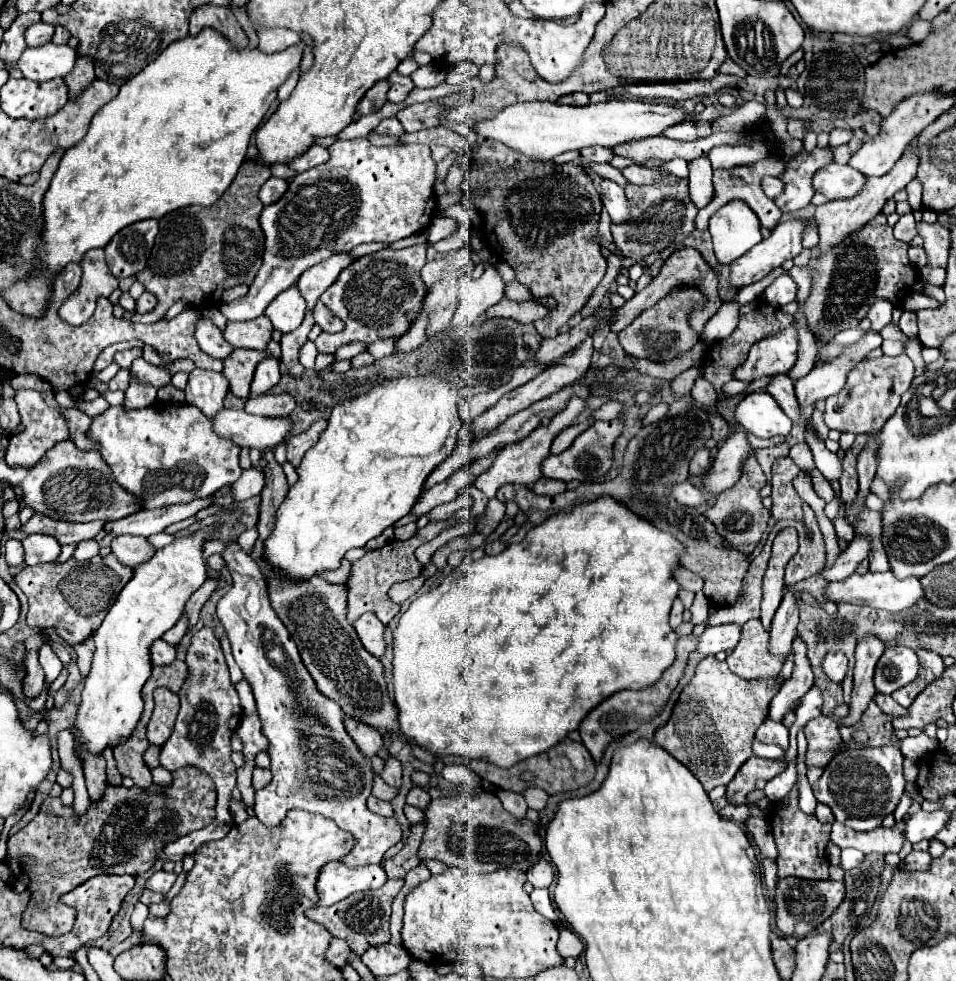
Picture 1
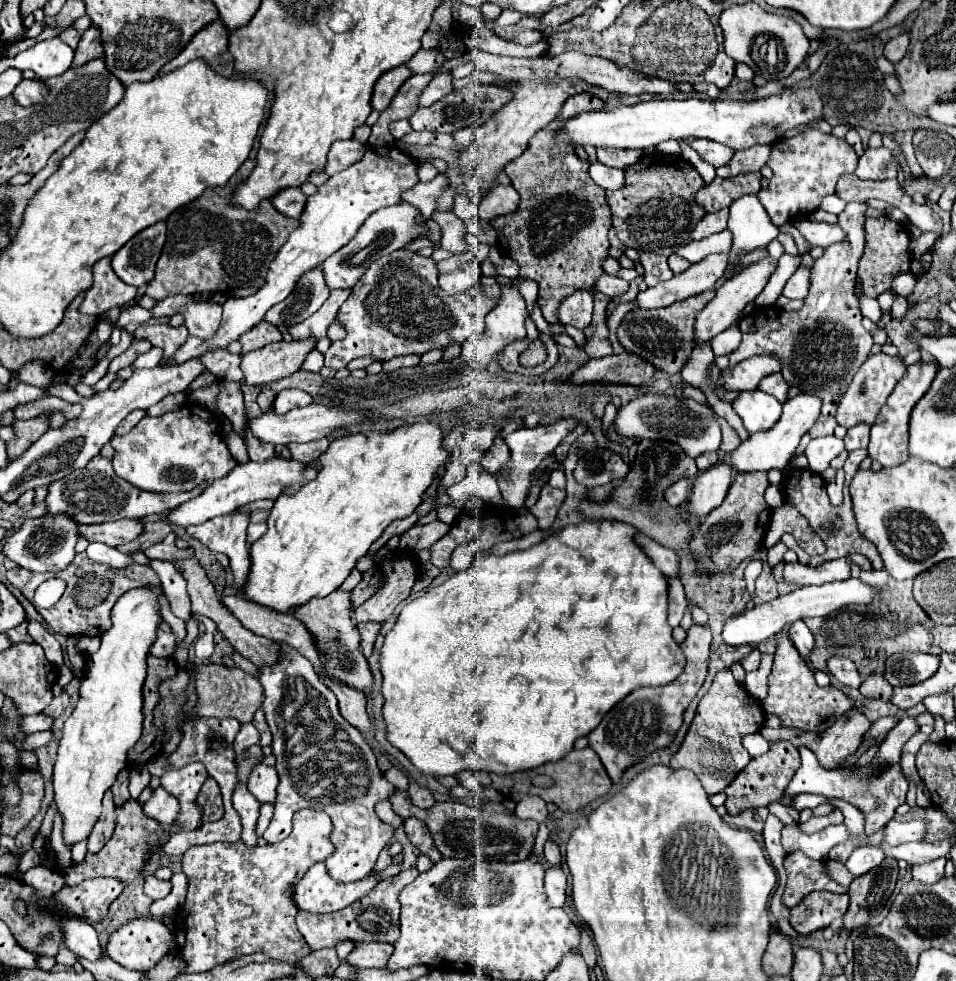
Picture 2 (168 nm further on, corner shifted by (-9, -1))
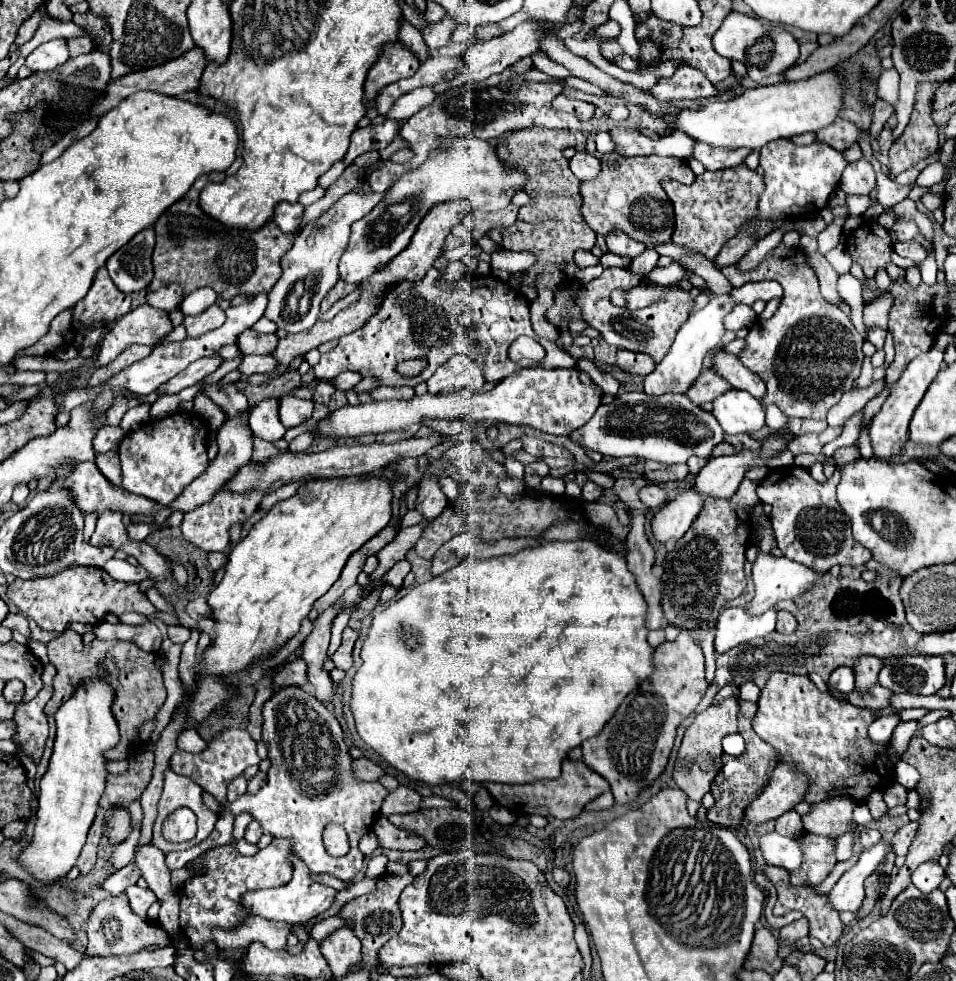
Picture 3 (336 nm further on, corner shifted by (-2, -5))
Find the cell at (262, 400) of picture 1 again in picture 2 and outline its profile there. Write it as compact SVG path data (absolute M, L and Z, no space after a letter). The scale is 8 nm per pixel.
M283 390L277 394L277 400L273 404L273 412L287 414L289 410L299 408L299 406L307 406L311 402L313 402L313 398L303 390Z

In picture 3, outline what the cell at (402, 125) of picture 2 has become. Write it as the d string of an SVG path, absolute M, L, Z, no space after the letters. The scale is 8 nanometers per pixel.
M386 118L382 124L372 124L372 126L366 126L366 128L358 128L352 134L350 148L348 148L346 156L342 158L342 162L346 166L350 166L350 164L354 164L354 160L360 154L370 152L370 150L386 148L392 142L392 138L398 134L398 128L400 128L400 124L396 120L390 120L390 118Z

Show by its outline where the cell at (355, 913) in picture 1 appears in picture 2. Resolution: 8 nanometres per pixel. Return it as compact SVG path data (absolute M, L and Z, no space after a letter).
M409 868L391 876L375 886L375 890L367 892L363 898L353 902L351 906L329 912L329 914L303 914L299 912L295 922L297 928L311 950L321 950L327 946L335 946L339 940L353 940L353 942L395 942L399 938L399 892L403 886L413 882L419 876L417 868Z

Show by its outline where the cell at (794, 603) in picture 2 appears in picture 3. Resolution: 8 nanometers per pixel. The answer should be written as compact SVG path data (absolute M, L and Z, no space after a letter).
M730 606L720 614L716 622L714 650L720 654L752 638L764 638L774 632L776 622L778 622L776 608L770 608L764 614L748 614L746 608Z

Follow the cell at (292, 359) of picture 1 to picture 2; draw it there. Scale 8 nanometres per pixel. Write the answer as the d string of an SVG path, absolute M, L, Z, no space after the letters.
M343 288L343 290L331 290L331 296L327 298L327 302L321 306L321 310L317 310L313 316L309 316L305 322L295 324L289 328L289 334L293 338L323 338L327 334L327 328L331 326L331 322L335 320L335 314L339 310L339 306L345 302L345 298L351 294L351 288Z

